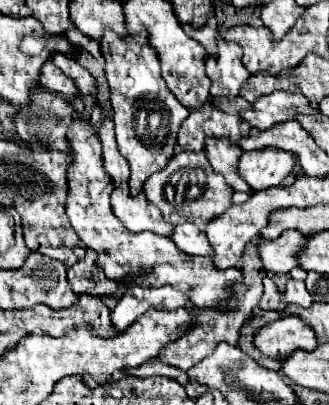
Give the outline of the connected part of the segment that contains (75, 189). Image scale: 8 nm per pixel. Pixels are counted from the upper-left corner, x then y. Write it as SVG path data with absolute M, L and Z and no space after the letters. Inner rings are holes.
M80 114L72 116L68 126L66 140L72 146L72 164L68 166L68 198L66 198L66 214L70 218L72 228L80 236L80 240L92 248L98 258L96 266L104 270L104 274L112 280L122 280L138 270L146 272L144 278L128 282L128 286L142 286L142 288L160 288L172 286L184 294L190 294L190 302L198 308L214 308L214 310L228 310L230 294L228 290L234 284L242 282L242 272L236 268L220 270L214 268L210 258L204 256L188 256L182 250L176 250L176 244L154 232L130 232L118 218L112 214L110 194L114 190L112 178L106 174L102 166L102 146L98 136L92 130L92 122L84 120Z

